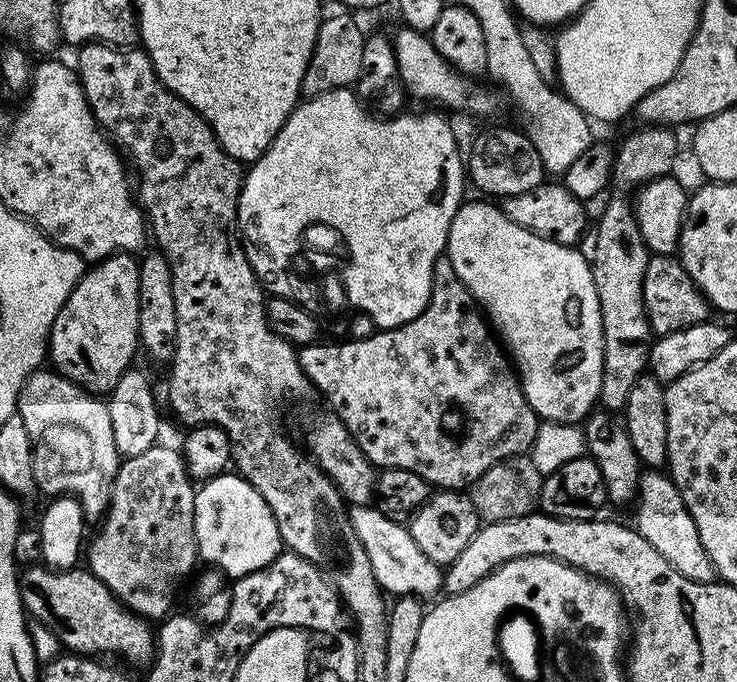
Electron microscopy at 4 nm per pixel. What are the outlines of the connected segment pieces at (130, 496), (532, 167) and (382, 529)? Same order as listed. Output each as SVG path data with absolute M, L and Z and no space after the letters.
M157 446L146 450L146 454L127 457L114 478L112 497L108 503L108 511L104 513L99 525L101 528L97 530L93 540L91 537L87 541L87 571L95 574L130 611L152 622L167 617L173 611L172 603L175 602L184 579L198 565L194 530L195 501L196 488L184 466L183 455L177 449L175 452L172 448Z
M519 127L516 128L488 128L485 132L480 132L472 140L472 145L467 145L466 148L466 176L470 181L471 187L472 184L480 192L485 192L485 197L496 198L492 196L497 196L497 198L503 198L506 196L513 196L514 194L526 194L526 190L534 190L539 184L545 183L546 173L544 167L542 166L542 158L538 158L538 150L534 150L534 142L530 142L527 132L521 130Z
M356 506L351 509L350 519L354 534L358 534L358 542L362 542L362 550L366 550L366 558L370 560L370 570L374 570L374 578L381 589L393 597L424 596L435 597L444 586L444 572L441 565L430 562L422 550L418 550L418 542L410 535L407 527L399 519L380 511L376 506Z

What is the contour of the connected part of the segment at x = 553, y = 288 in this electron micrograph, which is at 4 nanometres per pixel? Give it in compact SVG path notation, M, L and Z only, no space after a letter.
M465 202L460 205L460 209L454 214L454 222L450 222L450 234L448 235L448 246L446 249L446 255L450 258L450 262L454 266L454 274L458 274L458 278L463 284L470 290L470 294L476 299L476 303L480 305L481 309L486 313L487 319L490 321L491 327L494 329L495 335L502 341L503 347L506 349L507 355L514 361L514 367L520 377L520 387L524 389L524 397L526 402L530 402L530 406L535 410L537 417L541 421L551 422L553 424L574 424L579 425L581 421L585 419L597 407L600 398L600 387L602 386L602 370L604 369L604 335L602 334L602 314L600 313L600 307L598 306L598 290L594 290L594 278L592 277L592 266L587 255L584 256L575 247L567 244L559 244L553 240L547 240L542 238L538 234L534 234L530 230L526 230L522 226L518 226L518 222L511 220L506 213L504 213L503 207L494 205L492 202L484 202L488 204L471 204L471 202Z

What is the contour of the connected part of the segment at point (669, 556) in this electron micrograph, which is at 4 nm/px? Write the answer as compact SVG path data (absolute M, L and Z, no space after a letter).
M648 470L641 475L640 490L636 494L636 531L682 574L682 578L690 578L694 582L709 583L713 579L712 563L698 538L698 530L694 526L694 518L690 518L690 510L682 502L682 494L678 494L676 483L671 476L660 470Z

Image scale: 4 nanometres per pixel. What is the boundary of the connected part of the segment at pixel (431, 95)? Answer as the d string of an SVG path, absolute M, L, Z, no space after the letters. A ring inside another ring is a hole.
M400 26L392 40L396 51L399 83L416 100L433 100L441 109L453 108L456 112L473 112L476 116L484 116L496 108L496 100L484 88L468 88L469 81L455 72L448 63L434 50L431 39L425 33L415 32L413 28Z

